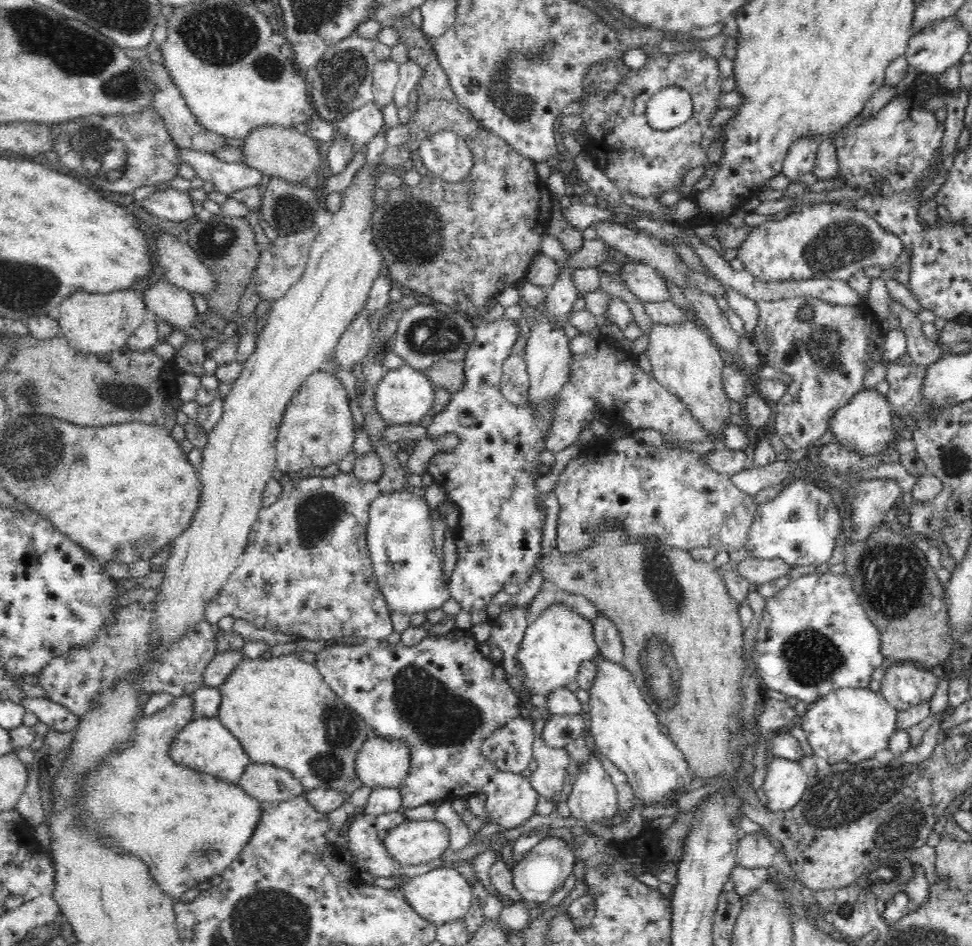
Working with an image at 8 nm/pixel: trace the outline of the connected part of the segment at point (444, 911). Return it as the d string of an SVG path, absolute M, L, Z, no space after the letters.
M454 866L442 867L426 874L420 874L412 880L404 882L402 889L408 903L415 908L416 913L430 919L436 923L436 926L440 923L463 919L474 901L468 879Z

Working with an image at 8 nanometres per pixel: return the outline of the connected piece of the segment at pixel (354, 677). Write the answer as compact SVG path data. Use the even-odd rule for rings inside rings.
M454 627L446 634L436 635L435 637L424 637L419 643L410 646L397 640L391 640L380 646L376 646L376 648L370 649L363 644L326 645L323 650L315 654L315 665L323 676L324 682L326 682L350 708L360 713L360 716L371 726L376 734L386 738L406 739L406 741L410 743L413 757L412 769L410 770L410 775L402 781L399 786L402 793L403 807L405 809L439 801L451 802L454 799L461 799L463 797L468 800L468 798L474 797L475 795L482 795L482 797L484 797L484 805L486 805L485 809L487 810L489 819L497 823L503 831L518 828L518 826L522 826L526 820L530 820L530 818L534 816L534 810L536 810L536 804L538 804L539 793L534 790L530 780L522 777L520 774L499 770L494 763L482 755L482 746L484 746L484 742L486 742L496 730L504 728L504 724L506 724L506 722L512 722L514 718L521 718L520 706L523 704L522 700L520 700L520 696L516 694L516 690L514 690L514 688L510 686L510 682L508 682L508 674L506 674L506 669L502 667L502 661L495 661L493 663L493 659L484 656L484 650L480 650L476 638L469 632L469 629Z

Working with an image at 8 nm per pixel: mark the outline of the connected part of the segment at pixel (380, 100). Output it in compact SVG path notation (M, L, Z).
M396 60L378 61L374 66L373 88L376 104L387 106L394 100L394 94L399 81L400 64Z

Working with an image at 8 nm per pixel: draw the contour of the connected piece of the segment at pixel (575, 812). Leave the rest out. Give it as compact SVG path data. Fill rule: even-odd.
M594 749L590 763L580 768L583 770L573 768L575 786L568 798L571 815L582 822L604 826L604 818L614 818L619 810L616 786Z

